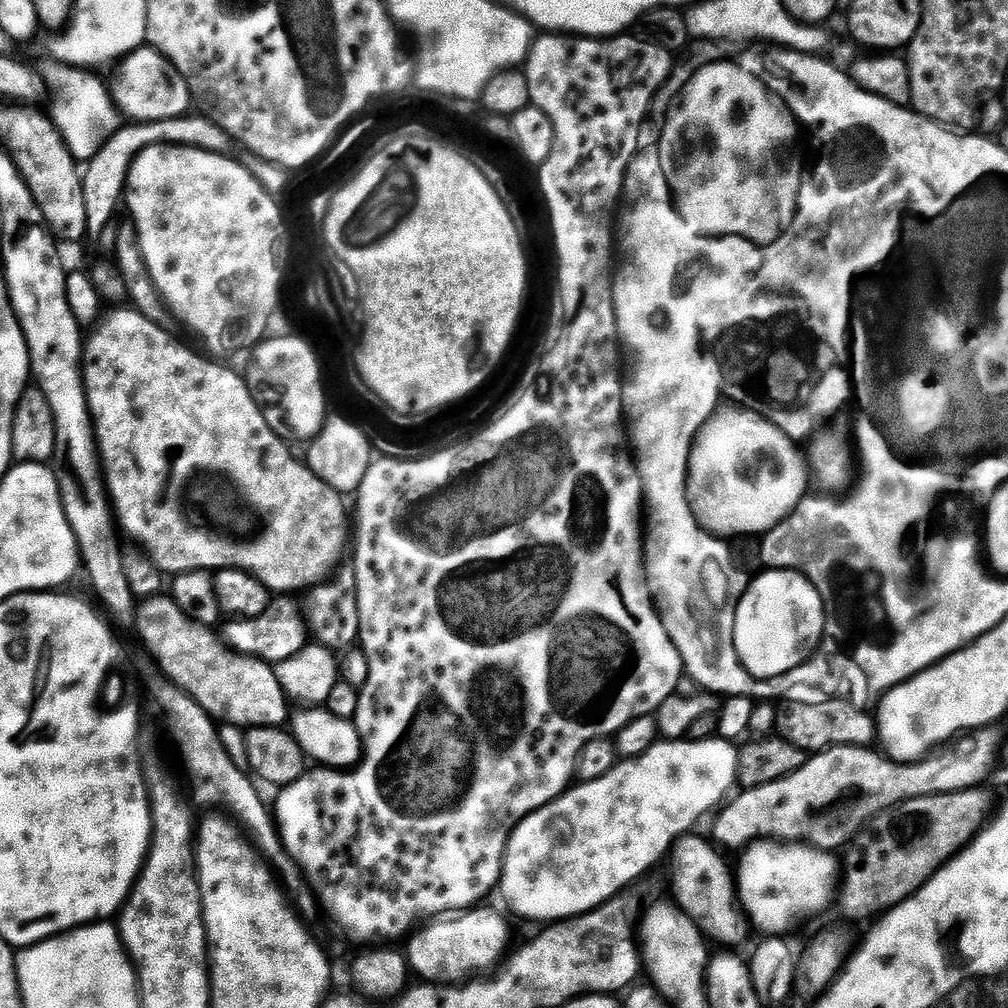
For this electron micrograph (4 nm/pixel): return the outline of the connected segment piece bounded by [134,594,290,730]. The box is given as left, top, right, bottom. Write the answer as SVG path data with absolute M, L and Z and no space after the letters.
M157 594L141 599L135 609L134 629L140 635L141 642L148 647L147 655L154 661L156 668L182 691L190 694L190 698L194 698L194 702L198 702L198 706L202 706L202 710L206 710L206 714L221 725L237 724L240 730L281 727L289 719L290 704L276 677L275 667L257 656L244 656L228 647L217 633L216 637L206 625L191 620L196 618L189 615L177 601L176 604L167 600L164 594Z

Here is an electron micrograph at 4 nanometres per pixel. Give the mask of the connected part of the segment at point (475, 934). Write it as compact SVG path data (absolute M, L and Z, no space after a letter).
M477 906L455 918L440 918L421 927L407 941L409 944L408 948L406 947L406 955L409 969L415 975L417 972L420 975L417 977L421 981L441 986L468 982L477 974L484 974L487 968L495 969L505 955L508 924L494 909L484 907L488 906Z

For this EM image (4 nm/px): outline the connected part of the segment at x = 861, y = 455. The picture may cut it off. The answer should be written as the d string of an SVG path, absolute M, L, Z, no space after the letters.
M837 412L834 422L806 437L806 498L802 500L818 500L824 504L832 500L836 506L850 506L862 494L868 478L868 460L866 450L856 446L856 428L860 428L856 418Z

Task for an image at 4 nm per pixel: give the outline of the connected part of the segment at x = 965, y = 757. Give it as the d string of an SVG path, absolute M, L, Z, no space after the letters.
M863 745L831 746L811 755L786 779L741 791L732 804L721 809L715 843L738 850L758 839L778 839L836 852L849 845L869 820L897 809L907 800L980 786L971 751L952 759L934 754L915 763L895 762L876 752Z

